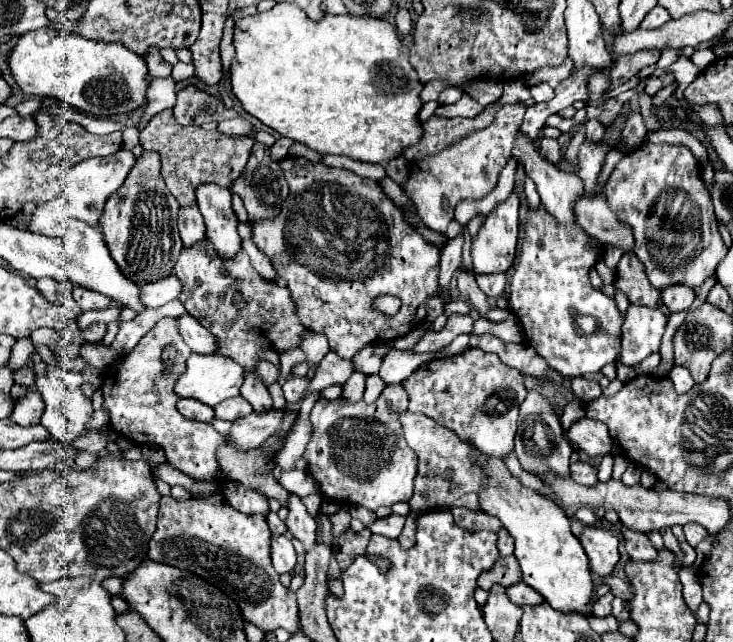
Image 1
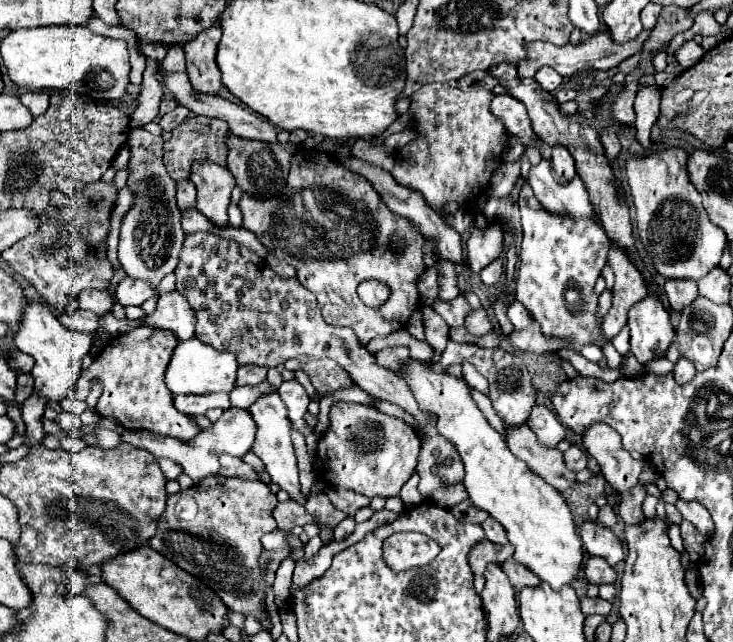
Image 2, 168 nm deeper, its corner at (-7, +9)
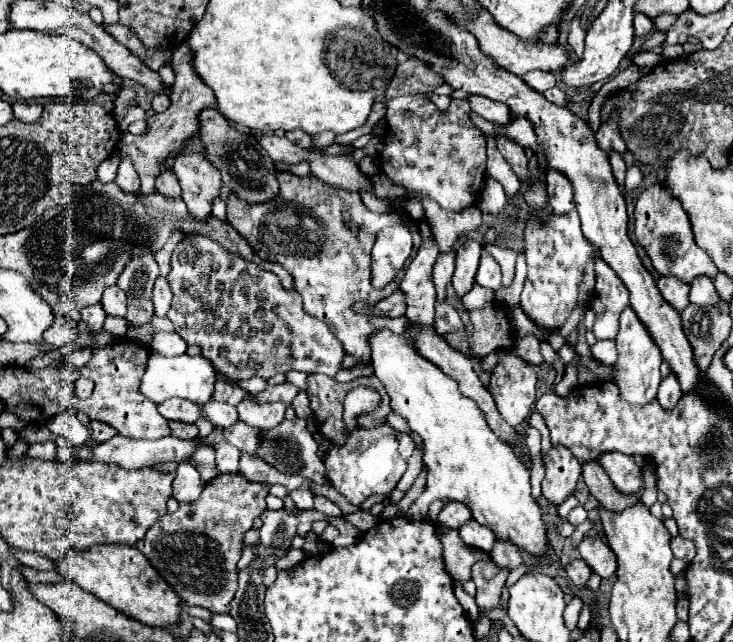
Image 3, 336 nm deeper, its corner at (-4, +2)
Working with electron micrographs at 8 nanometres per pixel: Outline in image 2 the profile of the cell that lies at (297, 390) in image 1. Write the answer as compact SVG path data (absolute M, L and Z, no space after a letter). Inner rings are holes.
M289 380L289 382L283 382L277 392L279 392L281 400L285 402L285 406L289 408L289 418L291 418L291 422L293 422L295 428L305 436L309 454L315 456L319 438L307 428L307 424L305 424L305 420L303 420L303 416L305 416L305 412L307 412L307 406L309 406L309 396L307 396L305 388L303 388L297 380Z

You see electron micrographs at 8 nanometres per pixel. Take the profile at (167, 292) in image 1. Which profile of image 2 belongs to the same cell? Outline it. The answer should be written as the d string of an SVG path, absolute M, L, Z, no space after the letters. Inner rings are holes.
M123 278L115 286L115 298L121 306L141 306L145 300L149 300L153 296L155 296L155 292L151 290L149 284L143 284L143 280Z

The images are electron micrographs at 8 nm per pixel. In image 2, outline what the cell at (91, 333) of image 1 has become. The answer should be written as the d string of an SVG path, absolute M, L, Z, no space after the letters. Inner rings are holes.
M77 310L73 314L63 314L59 318L59 322L63 322L63 326L69 328L69 330L79 330L79 332L93 332L99 326L97 316L93 312L87 312L87 310Z

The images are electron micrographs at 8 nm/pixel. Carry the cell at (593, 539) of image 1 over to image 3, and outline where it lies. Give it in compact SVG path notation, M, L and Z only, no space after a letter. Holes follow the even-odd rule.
M588 533L580 541L578 553L592 567L592 571L598 573L600 577L608 579L616 573L616 555L596 533Z

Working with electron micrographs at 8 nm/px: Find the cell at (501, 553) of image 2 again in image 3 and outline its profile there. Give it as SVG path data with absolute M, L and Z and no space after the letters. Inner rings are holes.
M440 527L440 539L444 545L444 563L446 571L454 581L466 583L470 581L470 569L476 561L490 561L492 557L476 547L468 547L456 529Z

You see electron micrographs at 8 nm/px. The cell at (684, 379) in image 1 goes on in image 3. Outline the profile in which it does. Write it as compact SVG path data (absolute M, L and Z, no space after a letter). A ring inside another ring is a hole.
M670 373L670 375L662 381L662 385L660 385L660 389L658 389L658 401L660 401L666 409L672 409L672 407L678 403L680 397L682 397L680 383L674 379L674 373Z

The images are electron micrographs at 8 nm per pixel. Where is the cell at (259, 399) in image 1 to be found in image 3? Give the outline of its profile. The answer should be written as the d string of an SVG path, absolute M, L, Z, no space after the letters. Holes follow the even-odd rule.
M240 421L226 429L228 443L236 445L242 453L248 453L252 457L256 457L260 443L264 443L264 439L260 439L260 435L262 435L262 431L258 427L248 427L246 423L240 423Z

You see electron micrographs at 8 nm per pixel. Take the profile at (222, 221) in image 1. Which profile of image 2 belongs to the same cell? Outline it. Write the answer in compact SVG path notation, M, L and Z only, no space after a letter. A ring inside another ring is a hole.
M195 160L191 164L189 180L197 188L197 210L207 216L213 226L225 228L227 206L231 200L231 190L235 186L231 172L209 160Z

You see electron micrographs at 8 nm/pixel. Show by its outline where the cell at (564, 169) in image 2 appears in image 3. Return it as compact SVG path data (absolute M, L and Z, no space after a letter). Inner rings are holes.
M556 169L546 171L546 191L548 191L548 201L552 207L552 213L564 215L574 209L574 193L572 193L572 183L568 183L566 175L560 175Z

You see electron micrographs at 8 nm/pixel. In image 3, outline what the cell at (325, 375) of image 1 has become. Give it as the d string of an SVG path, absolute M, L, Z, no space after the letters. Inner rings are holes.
M170 423L172 435L180 437L180 439L194 439L198 437L198 427L190 425L190 423Z

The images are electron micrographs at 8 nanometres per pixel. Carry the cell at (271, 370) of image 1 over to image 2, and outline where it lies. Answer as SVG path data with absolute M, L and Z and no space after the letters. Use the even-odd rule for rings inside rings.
M247 364L247 366L239 366L237 370L237 380L235 384L237 386L255 386L255 384L261 384L267 376L267 368L259 368L259 366L253 366L253 364Z

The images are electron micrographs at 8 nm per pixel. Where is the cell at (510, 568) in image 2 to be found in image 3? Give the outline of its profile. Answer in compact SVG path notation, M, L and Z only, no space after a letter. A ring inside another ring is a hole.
M496 541L494 549L490 551L492 555L492 561L498 565L498 567L508 567L510 571L524 565L524 559L520 555L520 551L516 551L516 547L512 547L510 543L500 543Z

